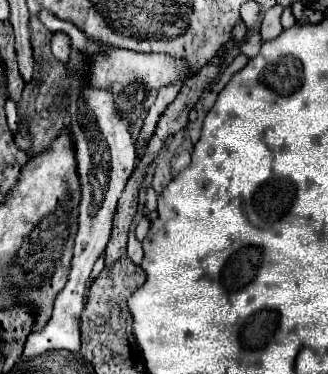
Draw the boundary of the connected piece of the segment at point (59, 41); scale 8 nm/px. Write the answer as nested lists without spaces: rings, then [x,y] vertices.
[[[54,33],[54,37],[52,37],[52,51],[54,51],[54,57],[58,57],[60,61],[68,61],[68,57],[70,57],[70,47],[72,43],[70,43],[70,37],[68,35],[64,35],[64,33]]]

